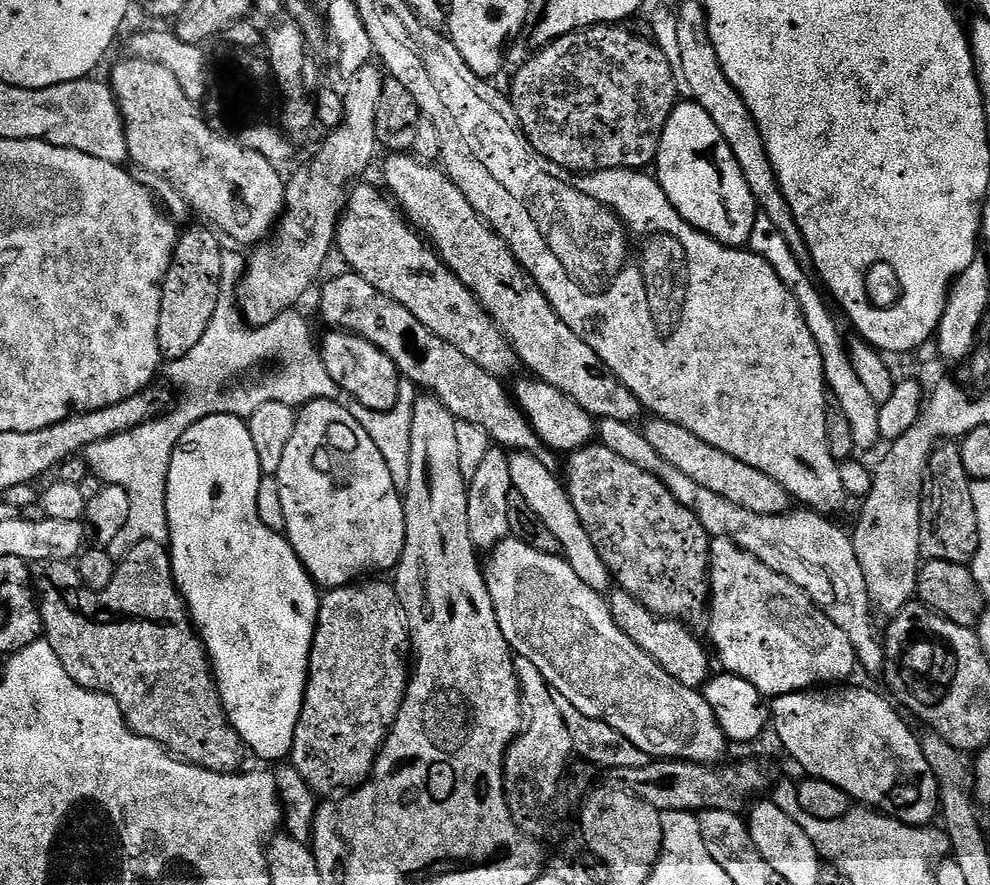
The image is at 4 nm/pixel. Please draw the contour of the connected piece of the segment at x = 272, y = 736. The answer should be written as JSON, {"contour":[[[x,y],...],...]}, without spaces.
{"contour":[[[229,436],[221,445],[223,448],[232,448],[232,456],[224,456],[224,452],[216,452],[216,456],[212,456],[212,460],[208,460],[208,464],[203,464],[203,472],[196,471],[196,496],[192,496],[192,508],[188,508],[188,528],[192,528],[192,544],[188,544],[184,550],[186,558],[188,558],[186,572],[187,568],[189,572],[184,576],[186,600],[191,619],[193,621],[196,619],[197,625],[195,624],[195,627],[205,648],[208,649],[217,684],[220,686],[220,696],[223,698],[224,708],[227,710],[228,720],[235,726],[239,736],[243,738],[244,744],[247,744],[259,761],[284,760],[294,748],[296,732],[300,728],[304,714],[304,702],[301,689],[293,689],[288,685],[288,676],[290,675],[288,672],[288,632],[284,632],[284,628],[280,628],[280,596],[284,596],[284,592],[292,592],[292,669],[297,674],[303,674],[309,670],[312,660],[312,648],[322,610],[320,598],[322,592],[313,577],[309,575],[297,551],[291,548],[283,535],[276,536],[275,530],[260,517],[260,487],[264,484],[264,464],[260,461],[260,456],[262,457],[261,445],[257,440],[248,440],[248,436]]]}

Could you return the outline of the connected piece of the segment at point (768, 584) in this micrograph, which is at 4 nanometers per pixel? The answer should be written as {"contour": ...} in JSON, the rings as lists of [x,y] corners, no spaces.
{"contour":[[[723,538],[713,539],[712,542],[712,559],[710,561],[711,571],[720,581],[713,583],[710,588],[710,612],[712,608],[712,640],[716,644],[720,644],[720,660],[725,664],[723,666],[729,673],[733,673],[744,679],[747,683],[752,683],[761,695],[765,698],[775,698],[785,696],[786,694],[794,694],[795,692],[806,692],[815,689],[817,686],[832,686],[837,682],[844,682],[847,676],[852,676],[858,672],[858,657],[856,647],[850,642],[850,638],[846,634],[846,630],[842,630],[831,620],[824,611],[815,604],[809,596],[803,592],[798,586],[794,586],[794,582],[790,582],[786,578],[782,578],[782,574],[778,574],[774,570],[770,570],[770,566],[766,566],[758,558],[754,558],[749,552],[743,552],[737,548],[733,540],[725,540]]]}

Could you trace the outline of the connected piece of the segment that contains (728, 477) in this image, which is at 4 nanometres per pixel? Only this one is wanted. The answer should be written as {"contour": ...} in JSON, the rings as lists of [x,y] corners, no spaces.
{"contour":[[[659,418],[650,420],[649,424],[642,428],[646,442],[650,442],[650,446],[654,446],[654,450],[658,450],[662,458],[666,458],[675,468],[694,478],[700,486],[706,486],[708,490],[714,490],[714,494],[762,516],[782,516],[793,507],[792,497],[778,482],[774,482],[774,478],[770,478],[770,474],[762,474],[762,470],[746,466],[746,462],[702,442],[702,438],[690,434],[690,430],[674,422]]]}

